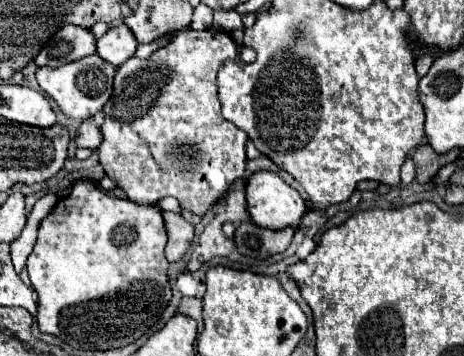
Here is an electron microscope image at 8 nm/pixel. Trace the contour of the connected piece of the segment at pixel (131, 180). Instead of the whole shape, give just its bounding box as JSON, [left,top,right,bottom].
[98,30,248,216]

